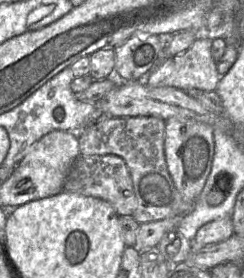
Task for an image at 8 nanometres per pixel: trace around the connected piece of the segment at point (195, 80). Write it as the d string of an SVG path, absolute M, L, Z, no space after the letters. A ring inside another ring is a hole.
M199 36L183 53L166 60L157 60L149 71L147 84L151 87L170 86L183 91L196 88L215 91L220 76L211 55L212 39Z

